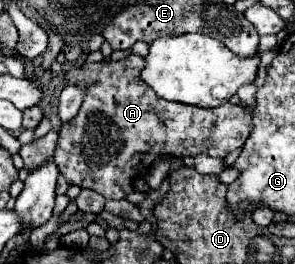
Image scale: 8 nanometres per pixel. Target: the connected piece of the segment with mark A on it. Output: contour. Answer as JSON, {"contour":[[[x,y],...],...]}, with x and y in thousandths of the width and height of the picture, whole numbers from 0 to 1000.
{"contour":[[[437,208],[410,231],[288,239],[275,254],[241,254],[220,277],[227,322],[295,314],[275,420],[247,458],[214,466],[186,564],[186,617],[234,701],[315,716],[356,754],[424,754],[451,731],[464,663],[492,663],[532,595],[661,595],[702,580],[756,602],[783,572],[824,557],[851,511],[864,314],[807,337],[803,360],[831,405],[763,390],[736,413],[654,413],[647,398],[546,383],[546,367],[478,307],[471,284],[485,254],[485,216]]]}

